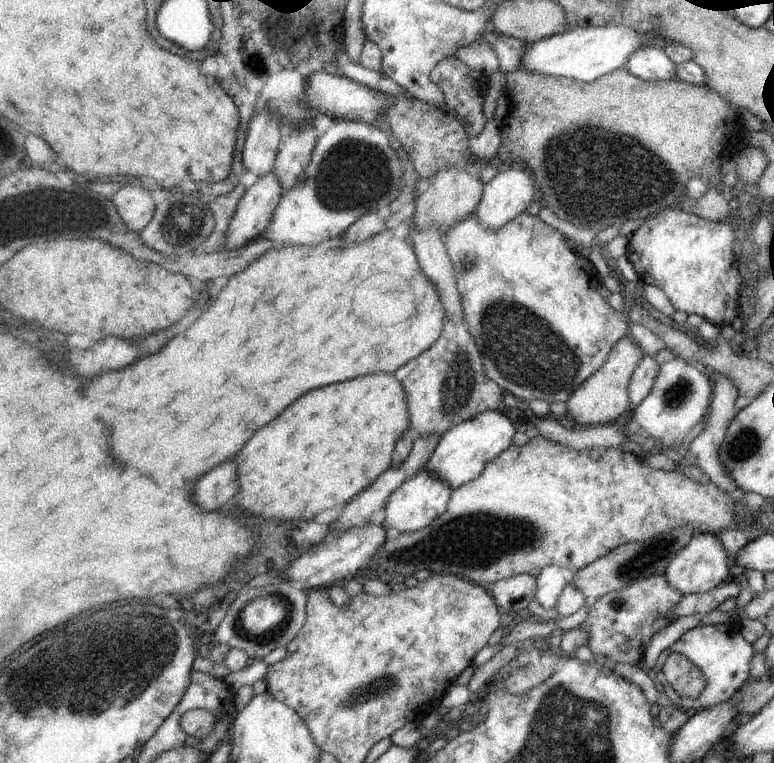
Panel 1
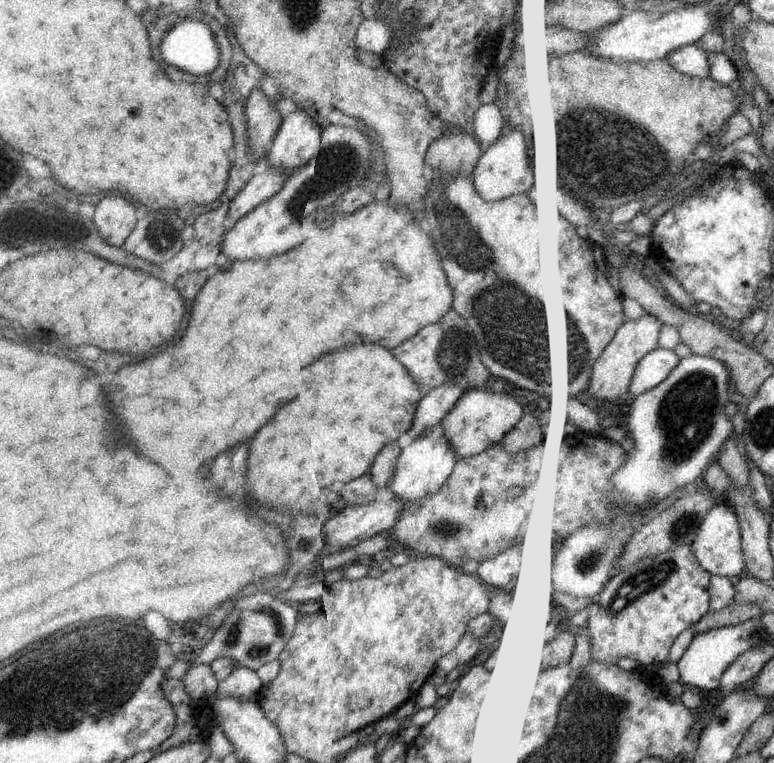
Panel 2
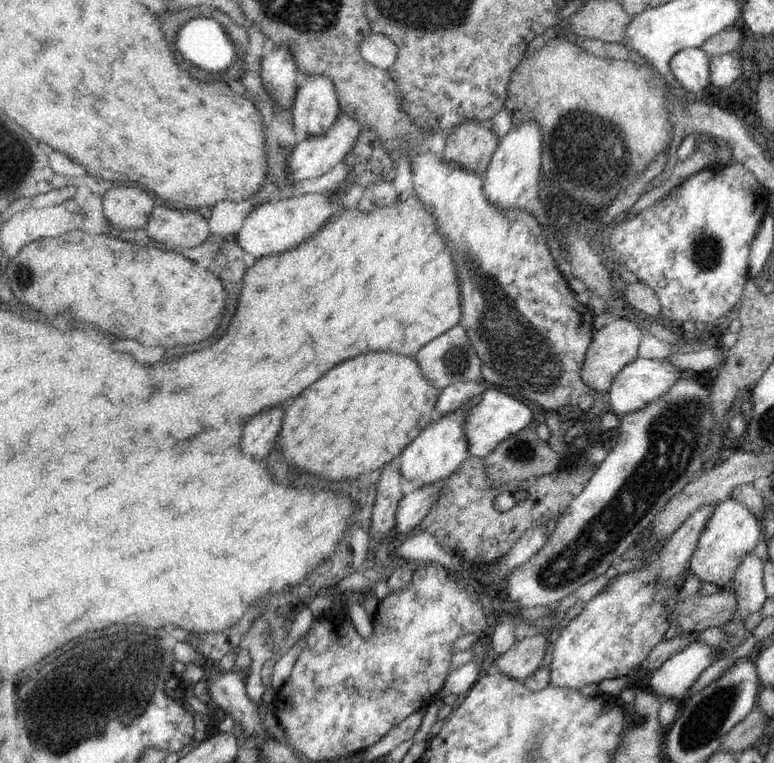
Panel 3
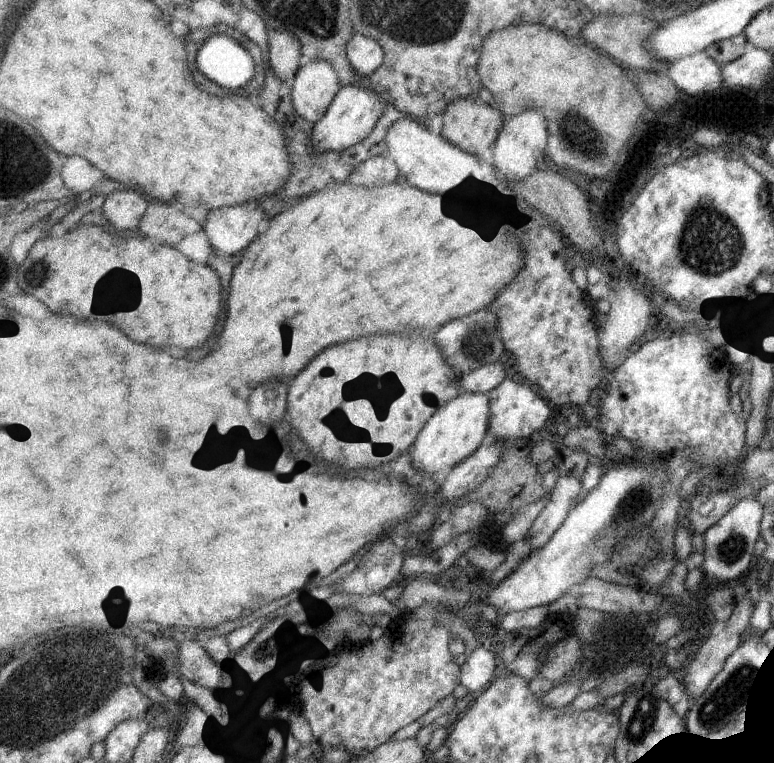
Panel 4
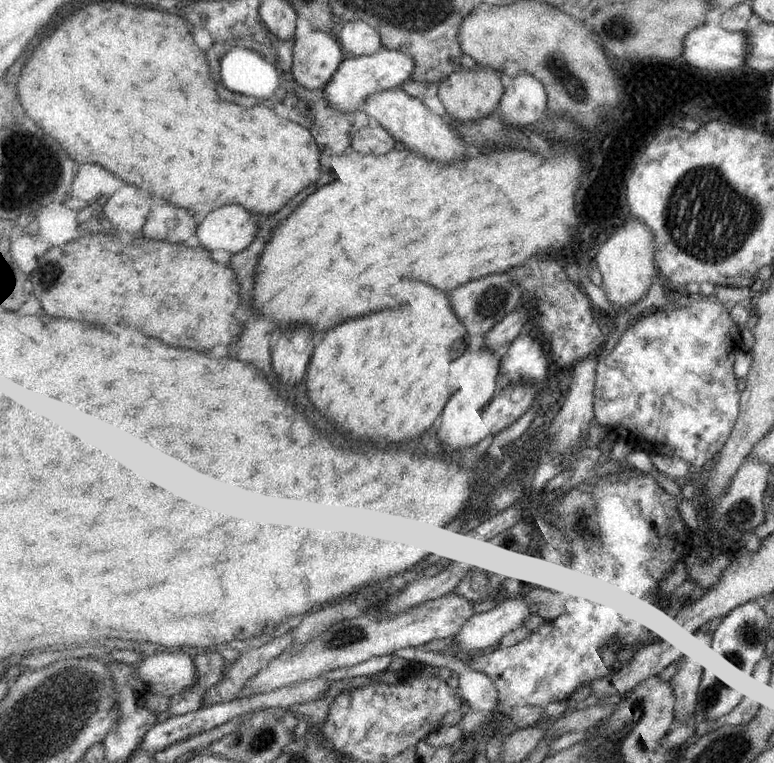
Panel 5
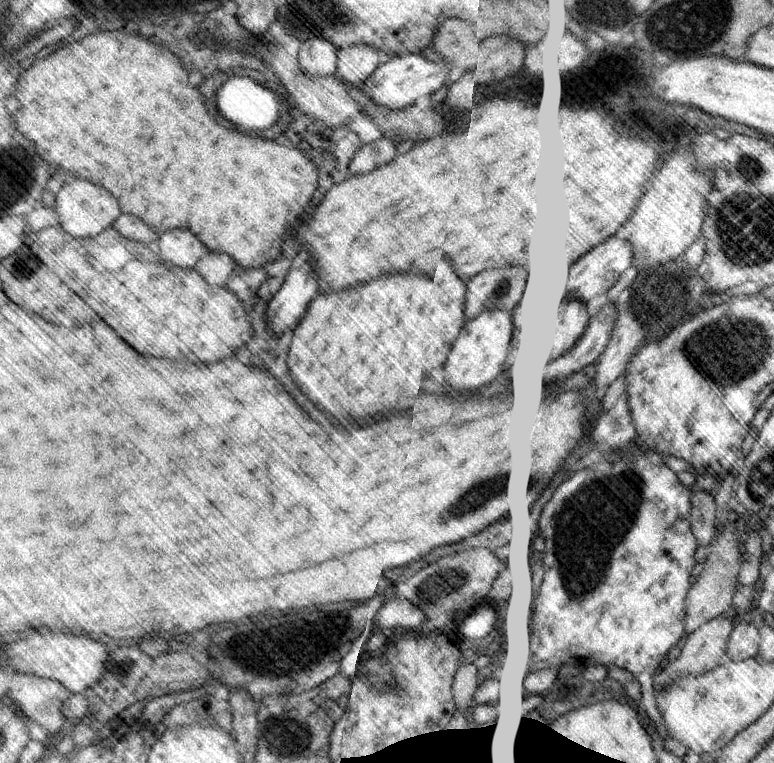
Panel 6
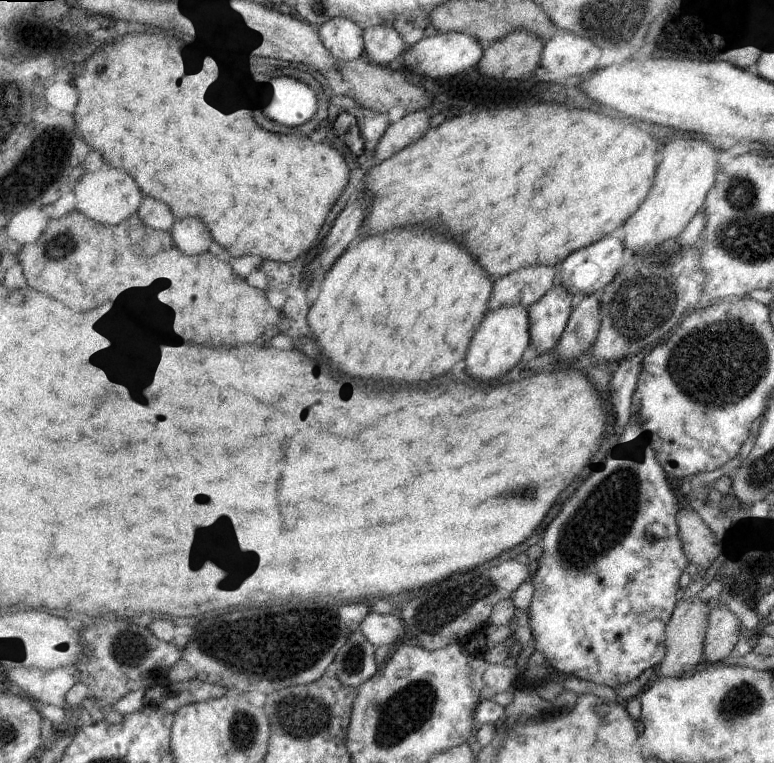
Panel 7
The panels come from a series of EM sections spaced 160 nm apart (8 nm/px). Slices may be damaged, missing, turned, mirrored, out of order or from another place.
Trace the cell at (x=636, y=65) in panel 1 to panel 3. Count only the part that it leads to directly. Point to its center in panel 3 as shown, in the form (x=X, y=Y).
(x=693, y=67)

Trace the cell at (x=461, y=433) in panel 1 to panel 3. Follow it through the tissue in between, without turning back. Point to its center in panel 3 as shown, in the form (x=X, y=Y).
(x=500, y=415)

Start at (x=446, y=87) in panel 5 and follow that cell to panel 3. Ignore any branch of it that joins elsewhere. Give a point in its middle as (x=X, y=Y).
(x=472, y=146)

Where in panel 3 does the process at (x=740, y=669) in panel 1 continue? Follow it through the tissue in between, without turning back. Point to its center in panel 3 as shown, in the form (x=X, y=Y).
(x=674, y=681)

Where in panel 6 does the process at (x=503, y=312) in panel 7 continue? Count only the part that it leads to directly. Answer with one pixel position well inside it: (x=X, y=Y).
(x=481, y=352)

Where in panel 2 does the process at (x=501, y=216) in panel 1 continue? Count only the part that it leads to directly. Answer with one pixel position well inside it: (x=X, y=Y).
(x=506, y=170)

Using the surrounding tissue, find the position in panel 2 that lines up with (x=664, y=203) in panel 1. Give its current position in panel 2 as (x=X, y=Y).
(x=681, y=191)

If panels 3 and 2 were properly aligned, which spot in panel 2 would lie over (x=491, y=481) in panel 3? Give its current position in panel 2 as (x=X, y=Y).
(x=489, y=476)

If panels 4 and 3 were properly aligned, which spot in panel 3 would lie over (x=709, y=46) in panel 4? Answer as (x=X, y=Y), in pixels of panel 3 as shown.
(x=713, y=37)

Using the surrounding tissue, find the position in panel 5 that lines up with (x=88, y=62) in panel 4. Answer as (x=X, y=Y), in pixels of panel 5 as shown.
(x=99, y=61)

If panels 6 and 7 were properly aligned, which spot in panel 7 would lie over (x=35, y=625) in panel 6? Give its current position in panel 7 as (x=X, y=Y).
(x=57, y=613)

